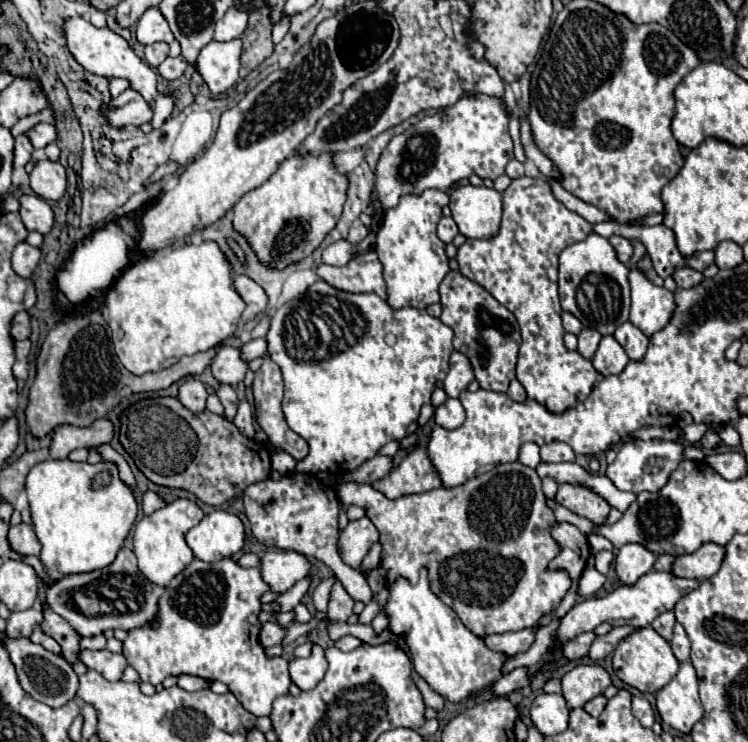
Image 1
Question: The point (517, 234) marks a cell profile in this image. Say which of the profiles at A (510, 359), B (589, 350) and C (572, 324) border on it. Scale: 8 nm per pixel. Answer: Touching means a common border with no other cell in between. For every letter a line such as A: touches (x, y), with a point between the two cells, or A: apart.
A: touches (505, 307)
B: touches (582, 355)
C: touches (562, 323)

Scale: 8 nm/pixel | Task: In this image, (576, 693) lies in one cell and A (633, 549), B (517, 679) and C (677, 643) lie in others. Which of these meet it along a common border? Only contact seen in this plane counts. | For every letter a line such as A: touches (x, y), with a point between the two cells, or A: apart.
A: apart
B: apart
C: apart

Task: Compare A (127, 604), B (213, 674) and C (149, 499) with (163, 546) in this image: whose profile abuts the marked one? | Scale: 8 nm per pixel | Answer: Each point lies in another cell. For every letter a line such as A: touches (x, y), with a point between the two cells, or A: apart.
A: touches (144, 574)
B: touches (180, 572)
C: touches (153, 512)

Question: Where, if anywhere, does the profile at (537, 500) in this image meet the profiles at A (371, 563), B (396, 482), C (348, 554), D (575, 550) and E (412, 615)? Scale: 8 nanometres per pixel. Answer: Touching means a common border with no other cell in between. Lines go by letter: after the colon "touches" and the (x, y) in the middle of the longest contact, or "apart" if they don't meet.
A: touches (380, 551)
B: touches (401, 496)
C: touches (374, 526)
D: touches (557, 554)
E: touches (438, 598)

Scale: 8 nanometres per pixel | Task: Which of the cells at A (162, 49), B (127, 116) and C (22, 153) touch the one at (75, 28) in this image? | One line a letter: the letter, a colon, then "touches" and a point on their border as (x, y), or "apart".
A: touches (147, 63)
B: touches (141, 95)
C: apart

